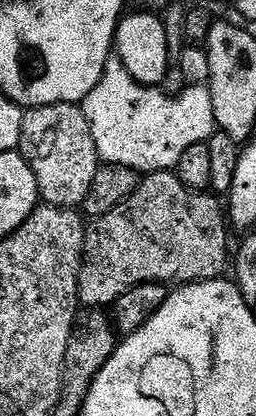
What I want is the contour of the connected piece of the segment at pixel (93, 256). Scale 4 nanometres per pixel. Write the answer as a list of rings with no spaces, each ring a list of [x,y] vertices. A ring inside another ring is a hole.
[[[151,171],[140,180],[138,187],[133,191],[133,195],[129,195],[129,199],[125,199],[125,203],[121,203],[117,207],[113,207],[113,211],[109,211],[103,217],[96,217],[90,222],[87,229],[87,238],[83,244],[83,265],[79,268],[79,304],[88,310],[102,310],[104,307],[114,306],[116,301],[121,299],[121,295],[125,295],[129,291],[133,291],[133,287],[145,285],[147,283],[157,282],[158,285],[168,287],[182,287],[185,285],[196,285],[198,281],[218,281],[224,276],[223,273],[229,269],[229,249],[227,253],[227,233],[229,234],[229,221],[225,216],[224,206],[221,204],[218,196],[212,195],[210,192],[204,191],[194,193],[191,189],[187,189],[181,179],[175,176],[171,171]]]

